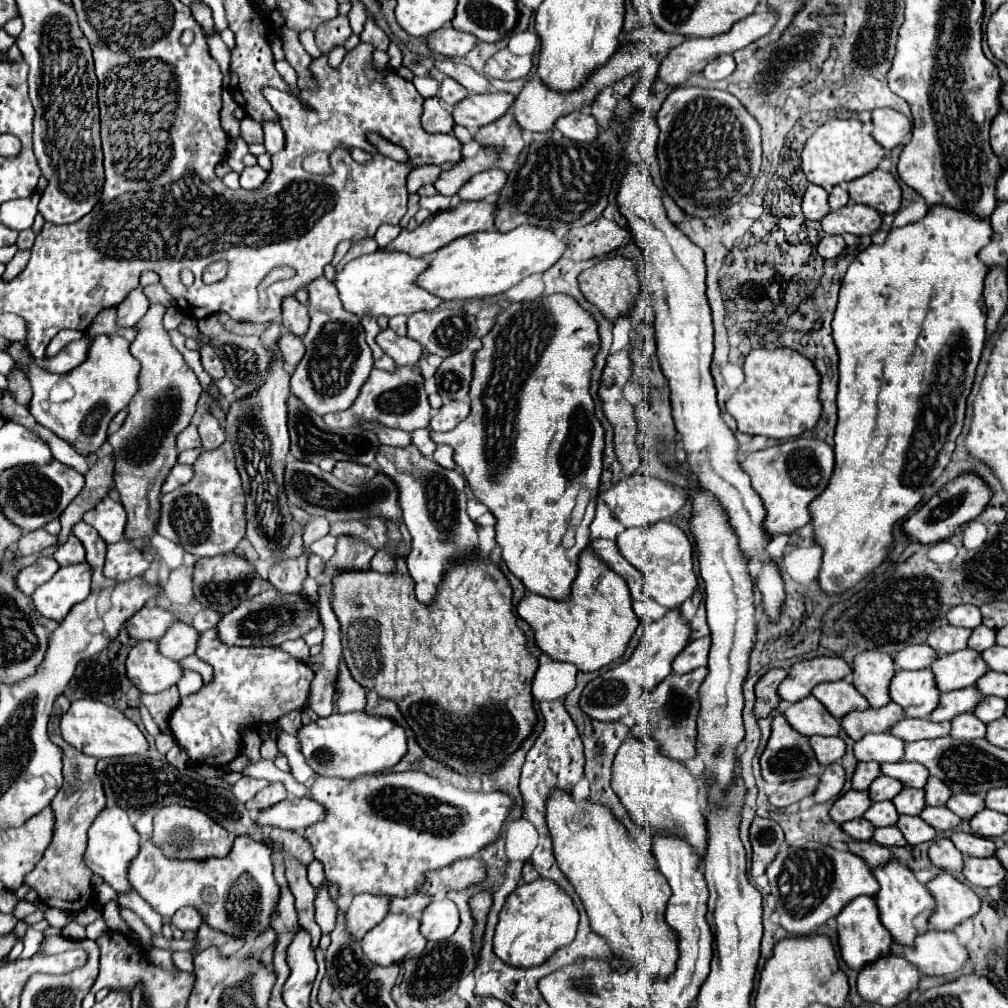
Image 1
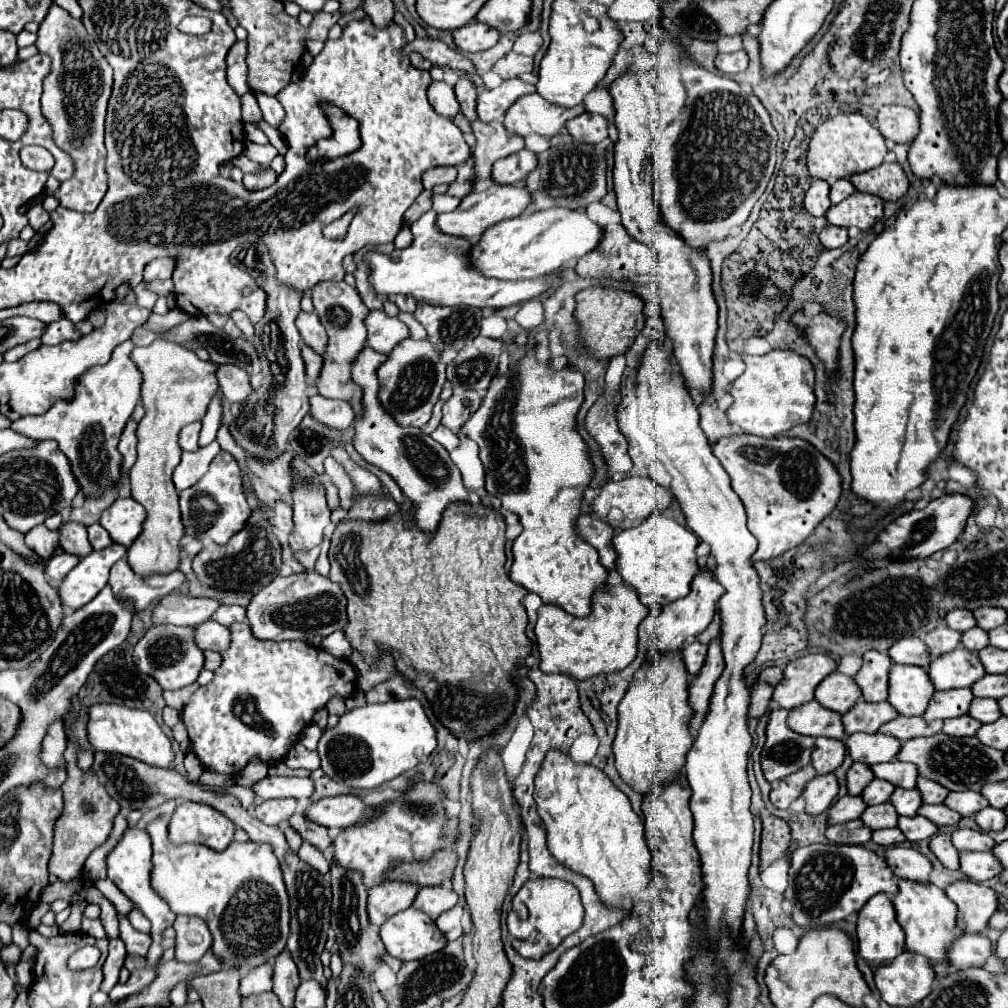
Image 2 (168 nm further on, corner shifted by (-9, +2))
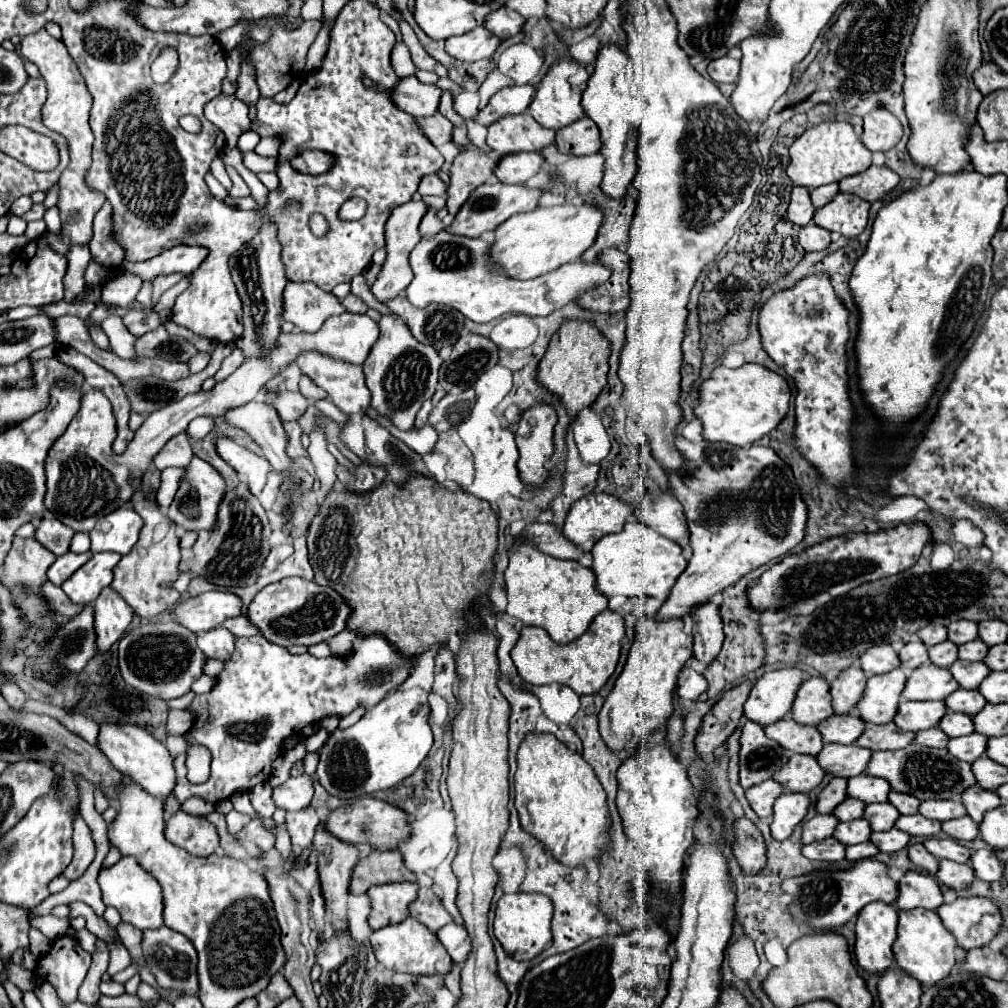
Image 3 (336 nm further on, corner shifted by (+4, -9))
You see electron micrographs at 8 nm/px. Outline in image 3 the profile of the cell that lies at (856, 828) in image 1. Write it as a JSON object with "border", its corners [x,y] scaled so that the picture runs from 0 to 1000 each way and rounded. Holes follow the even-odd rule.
{"border":[[[822,830],[818,834],[809,834],[805,838],[799,838],[795,842],[795,846],[801,852],[811,852],[811,854],[822,854],[822,856],[830,856],[838,850],[838,838],[832,836],[830,832]]]}

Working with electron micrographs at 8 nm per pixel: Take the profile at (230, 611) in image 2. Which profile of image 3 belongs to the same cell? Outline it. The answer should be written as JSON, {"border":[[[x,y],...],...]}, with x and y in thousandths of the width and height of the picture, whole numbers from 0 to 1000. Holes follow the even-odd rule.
{"border":[[[241,610],[239,612],[233,612],[233,614],[225,614],[221,618],[221,622],[225,622],[235,632],[251,632],[251,630],[257,630],[257,624],[245,612],[241,612]]]}

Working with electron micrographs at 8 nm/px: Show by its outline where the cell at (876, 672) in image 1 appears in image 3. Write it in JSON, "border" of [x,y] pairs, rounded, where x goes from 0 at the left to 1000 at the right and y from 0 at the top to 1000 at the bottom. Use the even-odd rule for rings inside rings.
{"border":[[[844,660],[842,664],[834,666],[832,672],[824,678],[824,699],[828,707],[846,707],[850,695],[856,689],[860,678],[860,670],[854,662]]]}

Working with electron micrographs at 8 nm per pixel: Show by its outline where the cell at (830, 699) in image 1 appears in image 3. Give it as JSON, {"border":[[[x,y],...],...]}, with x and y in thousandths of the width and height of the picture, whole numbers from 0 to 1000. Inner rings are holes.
{"border":[[[801,672],[789,689],[785,713],[795,719],[813,719],[818,711],[826,709],[822,678],[816,672]]]}

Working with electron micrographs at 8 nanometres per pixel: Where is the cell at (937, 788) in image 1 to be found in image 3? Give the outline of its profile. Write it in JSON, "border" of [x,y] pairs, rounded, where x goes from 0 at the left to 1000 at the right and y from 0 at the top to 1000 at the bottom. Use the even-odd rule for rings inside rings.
{"border":[[[884,785],[882,787],[882,793],[880,793],[894,809],[906,809],[910,807],[912,803],[912,795],[904,789],[898,789],[898,787],[890,787],[890,785]]]}

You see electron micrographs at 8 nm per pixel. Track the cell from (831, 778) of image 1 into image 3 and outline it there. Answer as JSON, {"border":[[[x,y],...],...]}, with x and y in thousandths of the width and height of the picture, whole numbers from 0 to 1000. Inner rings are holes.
{"border":[[[775,787],[767,799],[767,813],[765,813],[765,830],[771,834],[779,834],[789,818],[801,809],[803,791],[799,787]]]}

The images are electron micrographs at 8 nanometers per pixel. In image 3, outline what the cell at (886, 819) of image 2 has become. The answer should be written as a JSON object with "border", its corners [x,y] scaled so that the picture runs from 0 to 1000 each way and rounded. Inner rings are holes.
{"border":[[[850,813],[844,816],[832,816],[830,824],[826,826],[826,830],[830,830],[830,834],[834,834],[836,838],[850,838],[856,834],[862,834],[864,828],[864,820],[858,813]]]}

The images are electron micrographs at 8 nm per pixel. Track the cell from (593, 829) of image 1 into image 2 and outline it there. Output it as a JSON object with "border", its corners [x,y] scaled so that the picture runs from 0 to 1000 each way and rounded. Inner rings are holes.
{"border":[[[548,744],[532,770],[530,794],[542,817],[546,847],[560,859],[565,859],[565,863],[581,867],[601,899],[619,903],[619,891],[629,891],[631,885],[649,875],[639,815],[625,802],[621,788],[597,764],[591,764],[587,758],[571,758],[565,750]]]}

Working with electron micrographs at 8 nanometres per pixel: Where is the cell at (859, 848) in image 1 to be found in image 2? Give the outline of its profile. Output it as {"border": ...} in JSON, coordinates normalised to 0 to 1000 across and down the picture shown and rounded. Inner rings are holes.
{"border":[[[885,839],[885,841],[879,841],[877,853],[879,853],[879,857],[885,861],[885,865],[887,865],[891,871],[921,875],[921,867],[923,867],[923,863],[925,863],[925,857],[923,857],[923,853],[921,853],[917,847],[913,847],[911,843]]]}

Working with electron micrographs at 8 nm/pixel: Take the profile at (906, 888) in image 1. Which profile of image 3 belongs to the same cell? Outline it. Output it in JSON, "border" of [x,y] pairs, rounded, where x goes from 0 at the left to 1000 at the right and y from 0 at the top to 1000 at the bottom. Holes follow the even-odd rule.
{"border":[[[904,902],[904,904],[892,904],[892,922],[890,922],[890,934],[886,938],[888,953],[890,957],[906,967],[910,973],[926,977],[934,971],[938,971],[947,957],[947,930],[936,920],[930,906],[924,906],[920,902]]]}

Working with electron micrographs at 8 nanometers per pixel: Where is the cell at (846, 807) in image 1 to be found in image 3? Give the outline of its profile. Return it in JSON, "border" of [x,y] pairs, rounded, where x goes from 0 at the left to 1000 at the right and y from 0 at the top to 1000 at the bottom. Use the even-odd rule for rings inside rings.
{"border":[[[809,809],[807,813],[797,816],[797,826],[795,826],[795,836],[803,838],[807,834],[816,834],[818,830],[824,830],[828,820],[830,820],[830,813],[826,809]]]}

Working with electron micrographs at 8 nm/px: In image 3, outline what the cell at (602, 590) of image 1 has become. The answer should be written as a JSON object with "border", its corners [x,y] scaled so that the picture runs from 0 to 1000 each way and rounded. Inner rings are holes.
{"border":[[[602,604],[588,614],[582,628],[578,628],[574,634],[559,642],[549,638],[539,624],[519,622],[515,636],[509,642],[507,654],[513,662],[515,672],[521,678],[527,678],[527,680],[557,678],[557,680],[566,682],[572,689],[586,689],[586,688],[592,688],[602,678],[602,674],[608,670],[612,656],[614,656],[618,630],[620,630],[618,612]]]}

